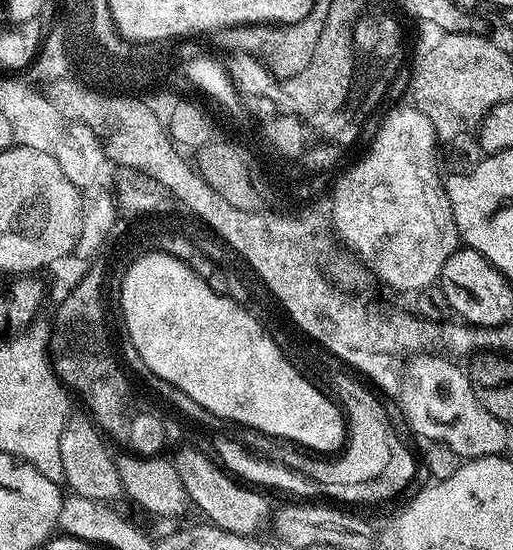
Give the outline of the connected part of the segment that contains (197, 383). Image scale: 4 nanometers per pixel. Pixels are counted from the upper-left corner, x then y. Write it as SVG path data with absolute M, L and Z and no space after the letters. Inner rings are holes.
M152 252L149 254L140 254L128 269L125 270L124 281L121 282L121 310L123 312L123 326L128 331L130 342L134 342L134 348L141 355L142 362L146 362L146 366L158 374L158 378L162 378L166 382L170 382L178 390L182 390L186 394L190 394L190 398L194 398L194 402L198 402L202 406L206 406L206 410L210 410L215 416L221 416L225 422L232 420L239 426L244 428L256 428L259 432L265 432L268 436L281 436L283 440L292 440L295 444L300 445L305 450L311 450L316 454L331 454L344 448L341 444L340 428L337 426L340 418L334 418L332 406L336 403L333 400L330 404L318 402L318 391L308 388L303 380L300 380L296 373L286 370L286 366L282 362L277 361L277 355L270 350L268 340L264 340L268 331L255 316L249 312L248 308L243 304L238 304L230 297L224 295L223 291L215 290L207 284L205 277L195 272L190 265L184 264L176 257L172 257L164 252Z

